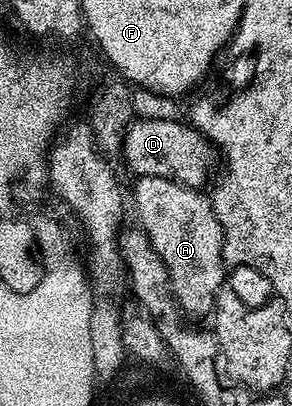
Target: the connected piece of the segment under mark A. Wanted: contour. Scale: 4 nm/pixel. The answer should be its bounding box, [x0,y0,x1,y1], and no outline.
[133,176,227,317]

